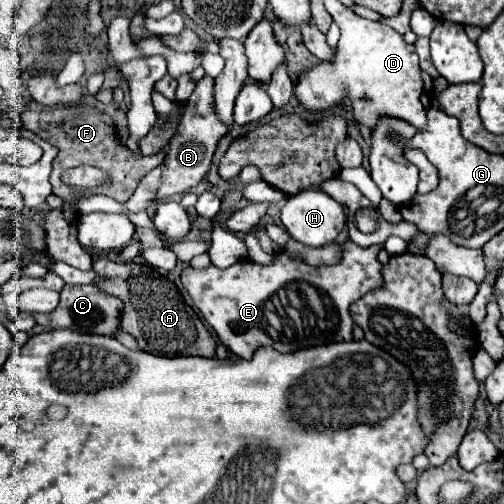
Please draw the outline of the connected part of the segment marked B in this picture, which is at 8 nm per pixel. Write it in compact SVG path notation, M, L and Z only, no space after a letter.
M205 75L197 83L197 87L195 87L195 91L187 103L189 105L183 109L175 137L165 147L165 153L167 153L165 161L143 177L143 181L135 189L133 197L125 203L129 211L133 211L133 213L145 211L155 201L163 201L169 195L187 193L187 189L195 187L205 177L205 173L209 171L211 159L213 159L215 149L219 145L219 139L227 135L227 127L217 119L217 115L213 111L213 77Z

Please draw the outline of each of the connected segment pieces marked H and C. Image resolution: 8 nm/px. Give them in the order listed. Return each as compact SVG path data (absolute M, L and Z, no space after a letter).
M307 189L287 199L285 207L281 209L281 223L287 229L287 233L299 243L309 247L323 247L333 243L345 229L345 209L331 195L319 189Z
M65 285L61 289L61 301L55 307L55 311L47 315L35 315L37 323L47 325L51 329L71 329L79 333L97 333L97 335L117 335L123 315L123 301L119 297L113 297L105 291L101 291L95 285Z

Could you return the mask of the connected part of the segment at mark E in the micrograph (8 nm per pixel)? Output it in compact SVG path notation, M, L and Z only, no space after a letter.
M347 237L341 249L343 255L337 265L313 267L281 249L273 253L271 265L243 259L227 269L213 265L207 269L185 267L181 271L181 283L221 343L243 359L251 359L255 349L263 345L291 353L311 345L353 341L349 305L365 293L383 287L381 263L377 259L383 245L359 247Z

